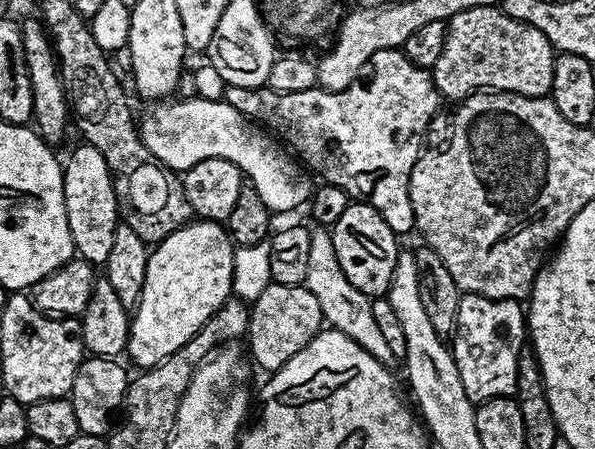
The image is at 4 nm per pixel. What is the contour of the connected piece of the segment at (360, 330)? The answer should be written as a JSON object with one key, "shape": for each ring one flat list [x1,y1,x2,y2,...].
{"shape":[[318,225,310,228,311,236,309,237,309,269,305,272,305,286,313,297,317,297,317,305,321,305,326,326,328,328,345,333,365,353,377,357,377,361,388,365,396,362,397,356,393,349,389,349,389,344,385,341,385,336,381,334,381,329,377,326,377,321,373,317,371,308,371,299,357,285,349,282,349,277,345,277,341,269,341,261,337,261,337,249,333,249,333,237,330,230]]}

